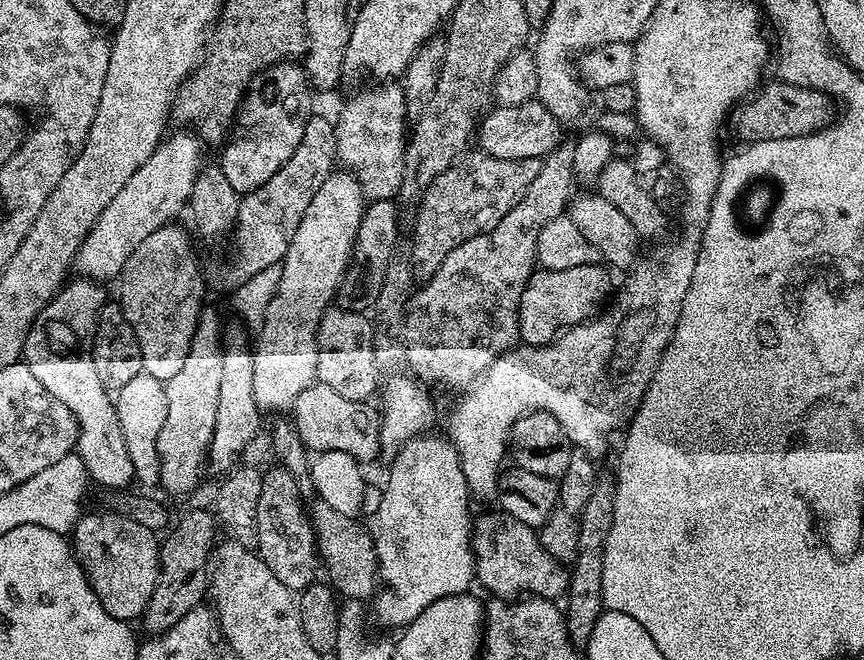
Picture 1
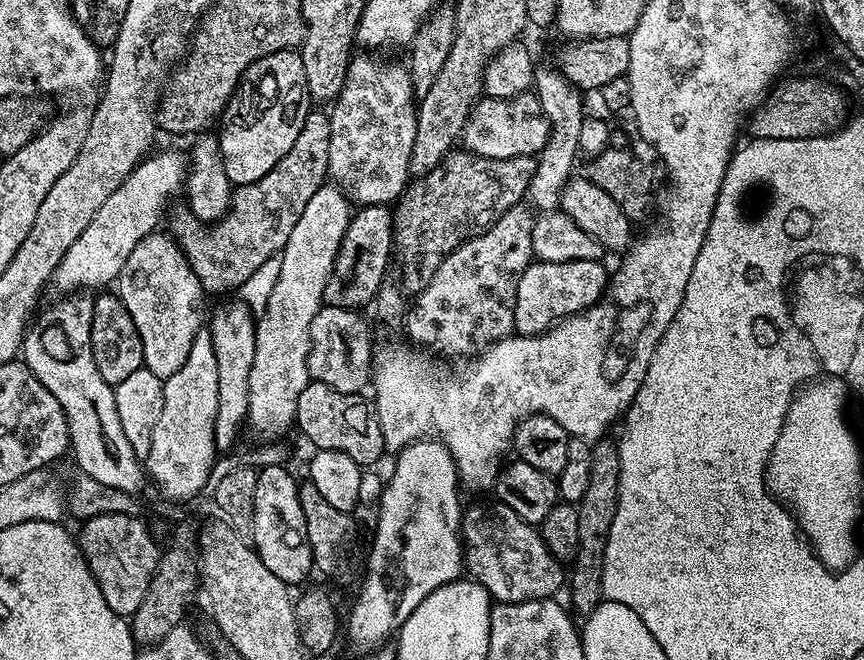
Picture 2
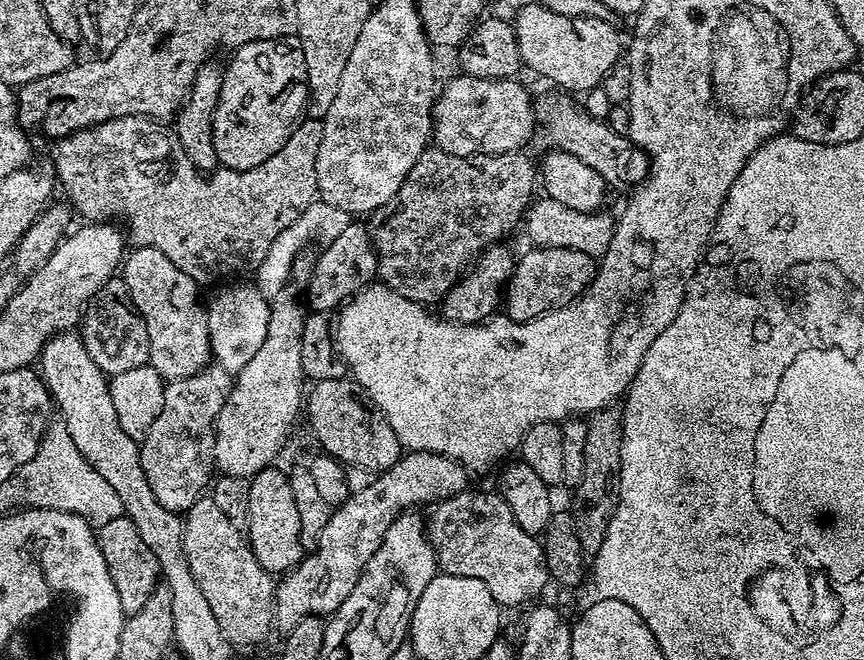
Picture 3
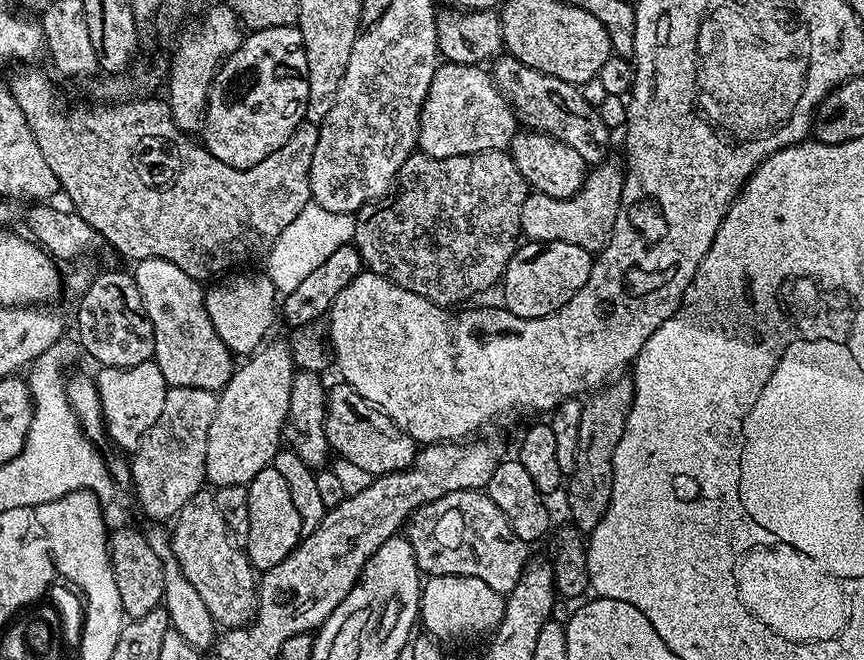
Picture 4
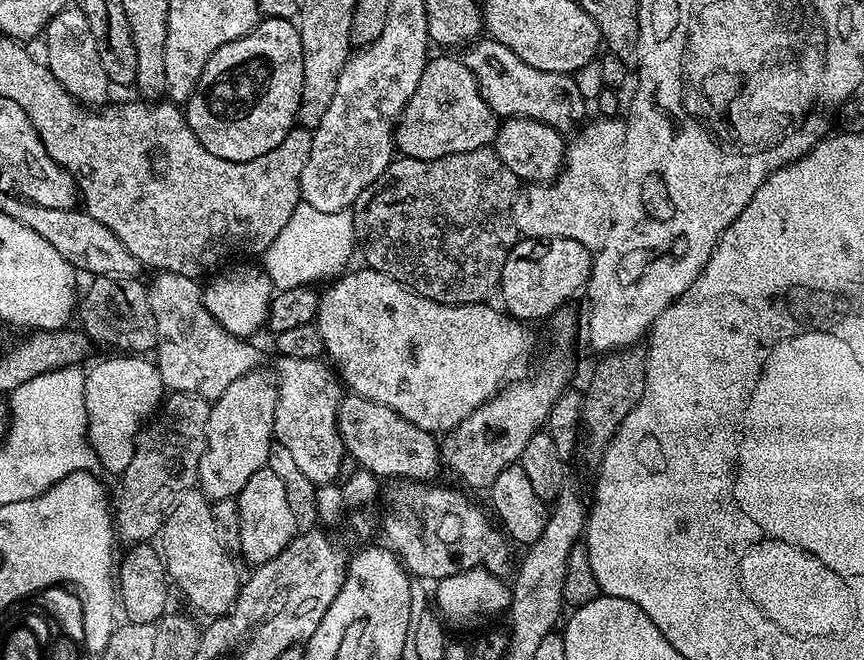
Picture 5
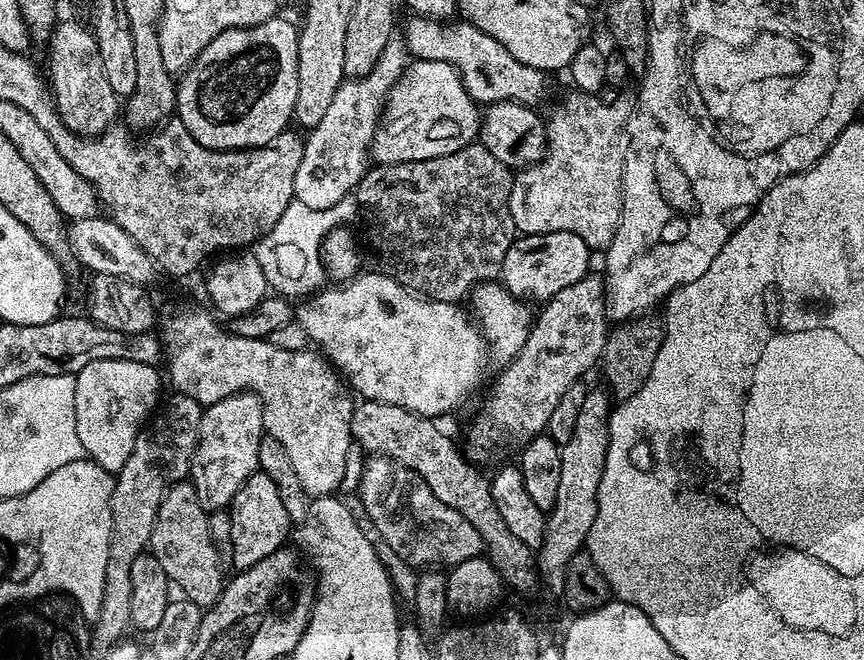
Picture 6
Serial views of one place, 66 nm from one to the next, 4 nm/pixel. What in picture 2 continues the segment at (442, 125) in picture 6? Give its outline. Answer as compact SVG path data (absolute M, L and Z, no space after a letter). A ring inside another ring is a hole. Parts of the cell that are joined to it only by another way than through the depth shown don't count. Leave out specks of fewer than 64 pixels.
M535 91L522 92L511 99L503 100L498 96L485 95L472 104L464 125L459 133L459 139L464 139L463 147L475 156L486 158L514 158L515 156L535 157L548 143L548 120L544 116L542 106L538 102Z

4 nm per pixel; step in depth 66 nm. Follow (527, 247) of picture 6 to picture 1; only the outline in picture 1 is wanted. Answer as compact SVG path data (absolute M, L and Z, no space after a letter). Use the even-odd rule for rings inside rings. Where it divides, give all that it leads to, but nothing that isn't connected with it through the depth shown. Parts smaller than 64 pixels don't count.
M603 263L570 266L570 270L540 268L533 271L526 282L526 290L522 290L520 340L528 346L551 344L561 332L592 319L605 307L608 291L609 296L613 291L607 271L609 269Z

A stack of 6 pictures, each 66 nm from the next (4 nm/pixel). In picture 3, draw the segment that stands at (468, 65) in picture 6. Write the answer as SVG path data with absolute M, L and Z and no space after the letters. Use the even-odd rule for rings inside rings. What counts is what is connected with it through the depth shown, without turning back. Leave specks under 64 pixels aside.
M552 90L545 100L535 101L536 123L541 129L548 131L549 138L556 143L553 145L559 151L574 154L574 158L586 162L590 170L598 170L605 185L621 184L627 190L632 190L643 184L650 171L650 161L646 153L623 131L615 132L611 123L594 118L577 101L575 104L572 100L575 99L569 93Z

